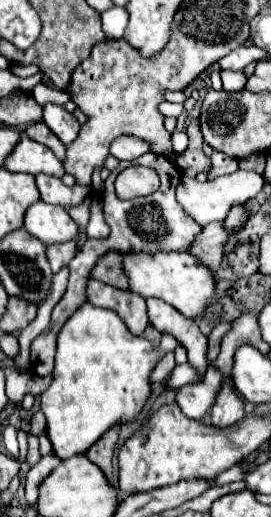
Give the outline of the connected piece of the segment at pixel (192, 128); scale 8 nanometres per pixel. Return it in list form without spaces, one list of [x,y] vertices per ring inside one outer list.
[[[194,118],[190,122],[190,126],[186,128],[188,132],[189,144],[184,150],[184,154],[180,154],[176,158],[176,166],[182,171],[182,175],[187,177],[195,177],[198,172],[208,172],[210,170],[210,158],[202,152],[202,132],[200,132],[200,120]]]

